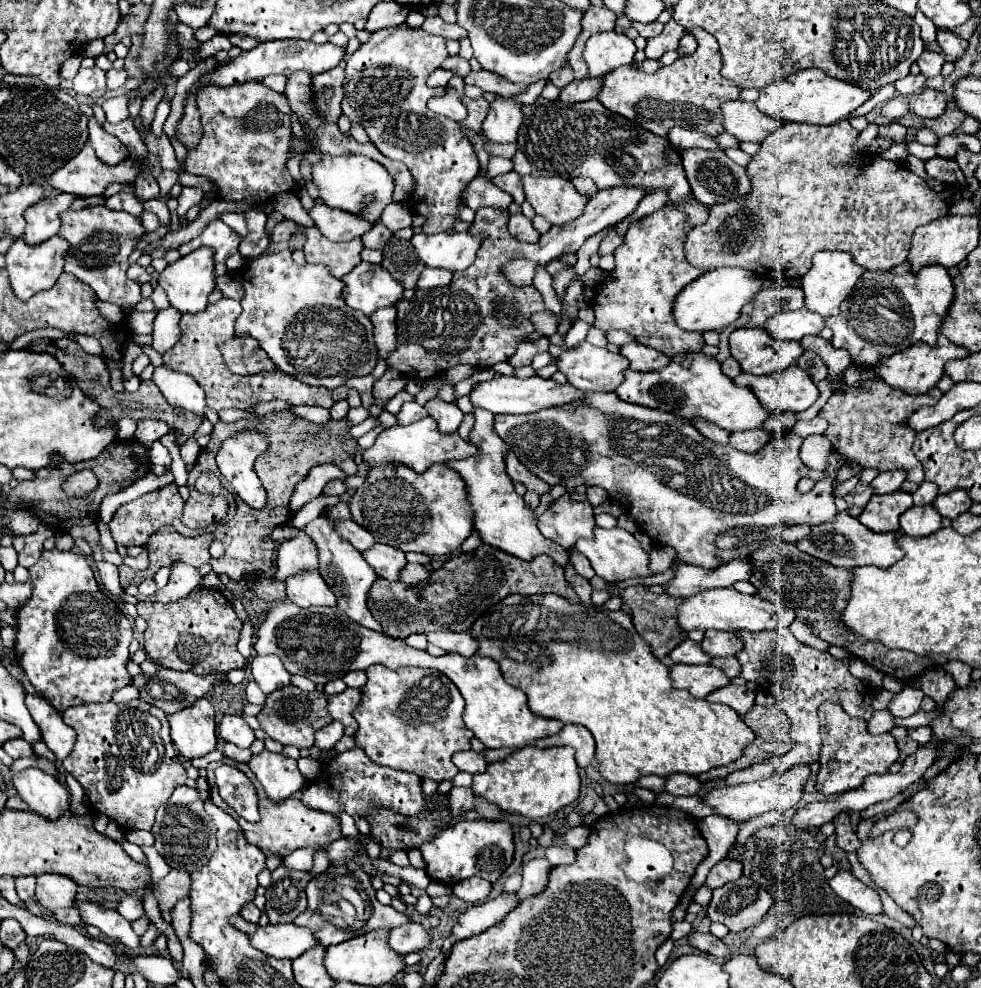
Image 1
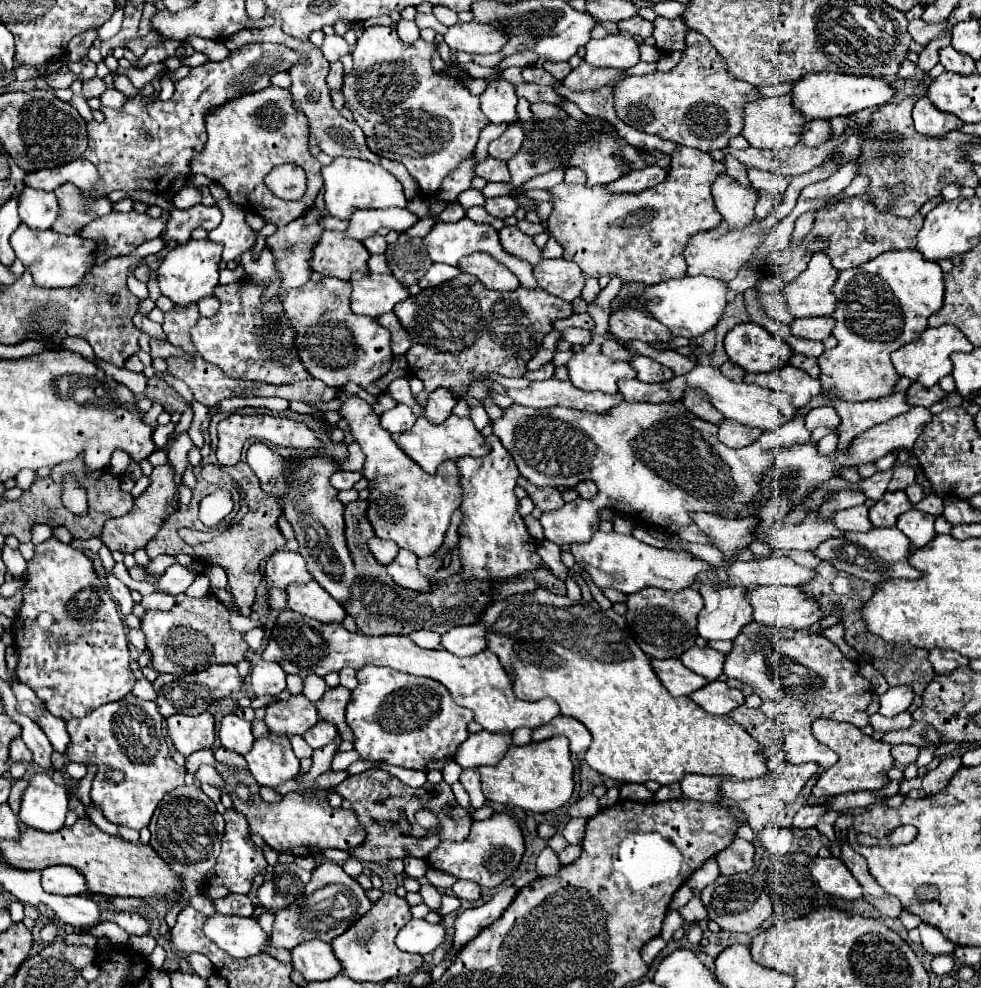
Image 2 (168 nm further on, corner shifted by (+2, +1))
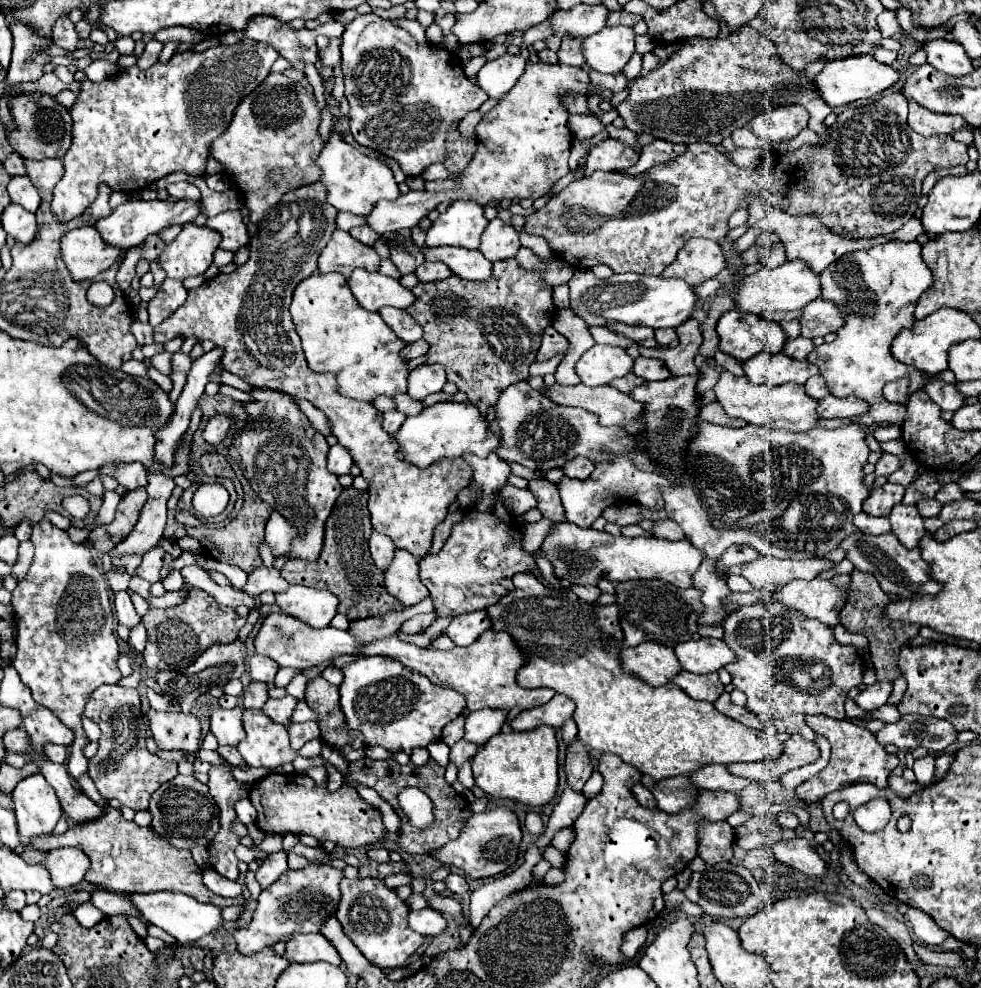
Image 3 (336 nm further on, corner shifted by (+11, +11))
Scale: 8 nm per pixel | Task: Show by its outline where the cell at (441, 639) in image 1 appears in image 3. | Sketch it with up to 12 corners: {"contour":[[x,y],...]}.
{"contour":[[485,610],[455,616],[445,634],[455,646],[473,644],[491,620]]}

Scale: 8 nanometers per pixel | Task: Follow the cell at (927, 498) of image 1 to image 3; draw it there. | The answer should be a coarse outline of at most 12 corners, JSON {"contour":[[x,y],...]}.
{"contour":[[935,498],[917,502],[923,518],[937,516],[941,502]]}

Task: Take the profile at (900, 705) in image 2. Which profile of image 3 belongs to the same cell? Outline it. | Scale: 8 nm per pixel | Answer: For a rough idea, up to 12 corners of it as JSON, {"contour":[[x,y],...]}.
{"contour":[[875,682],[865,686],[857,696],[863,710],[881,708],[893,684]]}

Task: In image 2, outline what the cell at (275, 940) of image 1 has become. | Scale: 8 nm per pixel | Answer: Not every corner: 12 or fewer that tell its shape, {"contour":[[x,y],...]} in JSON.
{"contour":[[208,916],[204,934],[232,958],[260,954],[254,918]]}

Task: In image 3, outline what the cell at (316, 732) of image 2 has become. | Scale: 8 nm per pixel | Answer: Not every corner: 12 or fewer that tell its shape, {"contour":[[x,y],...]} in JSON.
{"contour":[[317,722],[291,724],[291,748],[319,738]]}

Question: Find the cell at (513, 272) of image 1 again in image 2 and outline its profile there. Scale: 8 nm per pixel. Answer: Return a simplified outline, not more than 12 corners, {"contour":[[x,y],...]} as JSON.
{"contour":[[470,254],[458,268],[488,290],[514,290],[518,278],[490,254]]}

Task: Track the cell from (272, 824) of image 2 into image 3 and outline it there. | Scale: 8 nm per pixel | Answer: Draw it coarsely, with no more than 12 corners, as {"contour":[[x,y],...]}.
{"contour":[[269,774],[249,800],[265,834],[345,848],[385,836],[377,808],[303,774]]}

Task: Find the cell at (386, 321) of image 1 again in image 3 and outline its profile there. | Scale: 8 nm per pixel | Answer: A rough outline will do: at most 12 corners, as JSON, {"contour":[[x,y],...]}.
{"contour":[[381,308],[385,324],[403,340],[423,336],[421,326],[405,310]]}

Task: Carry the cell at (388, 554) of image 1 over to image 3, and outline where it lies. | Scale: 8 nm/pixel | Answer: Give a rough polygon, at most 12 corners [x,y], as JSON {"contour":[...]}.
{"contour":[[403,548],[385,570],[385,588],[405,606],[429,596],[419,560]]}

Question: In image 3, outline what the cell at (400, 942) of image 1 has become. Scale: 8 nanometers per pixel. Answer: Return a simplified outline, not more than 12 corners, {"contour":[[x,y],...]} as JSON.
{"contour":[[433,908],[409,912],[409,928],[421,936],[445,930],[445,918]]}

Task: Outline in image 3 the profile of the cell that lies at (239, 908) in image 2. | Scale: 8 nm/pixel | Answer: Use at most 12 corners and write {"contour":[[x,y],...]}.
{"contour":[[111,806],[93,824],[37,836],[49,852],[79,848],[85,880],[111,892],[183,892],[219,908],[189,850]]}

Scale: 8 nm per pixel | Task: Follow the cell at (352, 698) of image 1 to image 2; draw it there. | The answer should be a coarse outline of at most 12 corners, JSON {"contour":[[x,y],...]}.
{"contour":[[328,688],[316,710],[322,720],[338,728],[342,740],[354,742],[344,720],[350,692]]}

